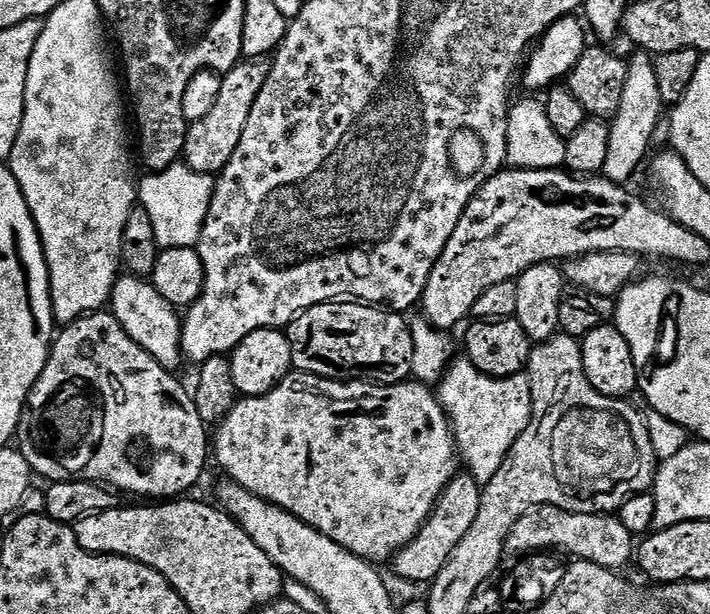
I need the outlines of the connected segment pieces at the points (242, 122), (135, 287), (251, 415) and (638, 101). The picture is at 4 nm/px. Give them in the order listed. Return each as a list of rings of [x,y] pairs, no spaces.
[[[241,59],[240,63],[228,72],[223,73],[221,90],[210,114],[189,123],[184,151],[183,163],[198,174],[216,176],[234,158],[234,150],[238,150],[238,141],[246,130],[246,122],[250,118],[250,110],[254,110],[254,102],[258,102],[258,94],[262,94],[262,86],[266,86],[266,78],[270,64],[267,59]]]
[[[131,274],[121,275],[112,288],[110,311],[122,330],[126,330],[126,334],[130,334],[130,338],[146,350],[146,354],[150,354],[164,368],[176,370],[182,361],[182,320],[178,309],[166,302],[151,282]]]
[[[293,371],[287,376],[285,380],[278,386],[274,386],[274,390],[270,390],[266,394],[261,396],[246,396],[237,399],[236,404],[230,410],[230,414],[226,414],[226,418],[221,420],[218,427],[214,432],[214,460],[220,463],[221,468],[225,471],[224,474],[232,479],[235,484],[241,484],[246,490],[250,490],[255,496],[261,496],[263,500],[268,500],[272,504],[276,504],[282,510],[286,510],[291,516],[297,516],[302,522],[306,522],[314,530],[318,530],[326,538],[330,538],[334,542],[338,542],[338,546],[342,546],[346,550],[350,550],[356,556],[361,556],[363,560],[369,562],[377,562],[376,560],[388,560],[391,561],[395,557],[397,552],[401,552],[405,546],[407,546],[415,536],[417,536],[422,530],[422,526],[430,518],[430,514],[434,510],[434,506],[438,502],[438,498],[446,490],[446,486],[451,480],[458,474],[458,468],[456,468],[456,462],[458,463],[458,449],[456,439],[453,436],[452,425],[448,421],[448,416],[444,412],[443,406],[440,404],[440,399],[437,393],[433,391],[429,385],[417,383],[417,382],[405,382],[402,384],[384,384],[381,386],[376,382],[345,382],[342,380],[325,380],[322,376],[315,376],[309,372],[297,372]]]
[[[643,50],[633,51],[632,58],[627,61],[628,73],[622,91],[621,105],[616,115],[611,117],[608,133],[610,146],[606,150],[606,166],[602,176],[615,184],[627,185],[628,179],[640,168],[640,163],[650,156],[648,147],[656,136],[656,127],[660,124],[660,111],[666,105],[658,94],[658,74],[654,74],[655,59]]]

